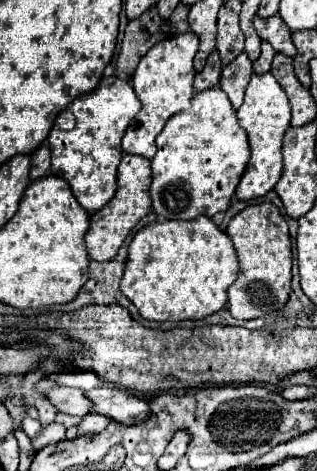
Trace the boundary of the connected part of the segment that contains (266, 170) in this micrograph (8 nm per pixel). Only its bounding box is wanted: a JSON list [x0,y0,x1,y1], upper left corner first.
[236,73,290,201]

